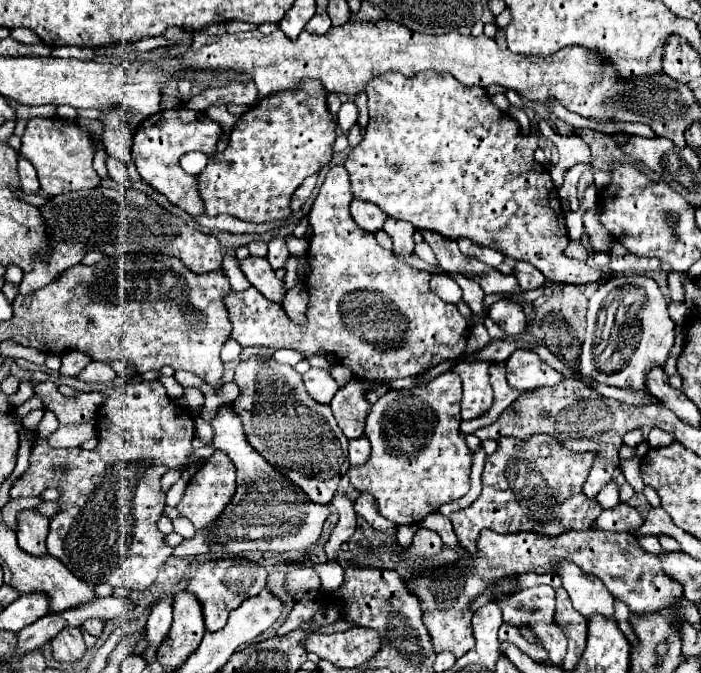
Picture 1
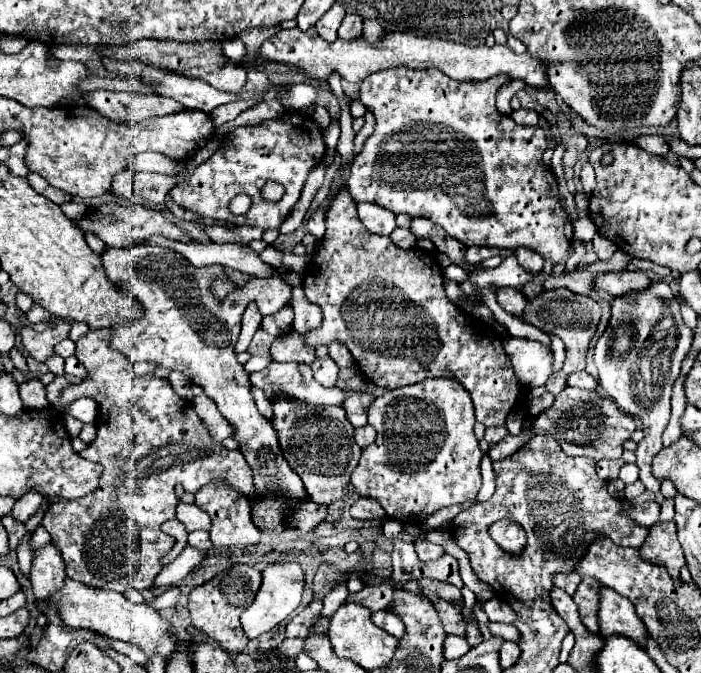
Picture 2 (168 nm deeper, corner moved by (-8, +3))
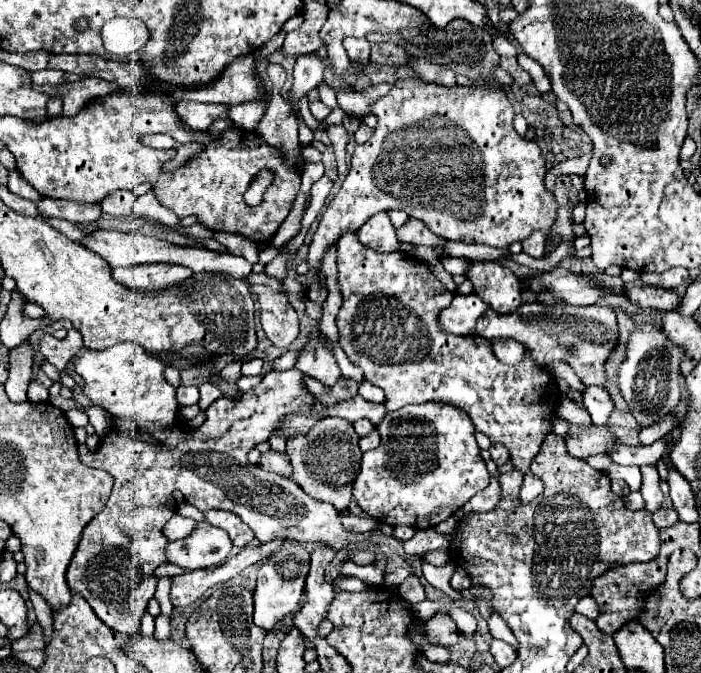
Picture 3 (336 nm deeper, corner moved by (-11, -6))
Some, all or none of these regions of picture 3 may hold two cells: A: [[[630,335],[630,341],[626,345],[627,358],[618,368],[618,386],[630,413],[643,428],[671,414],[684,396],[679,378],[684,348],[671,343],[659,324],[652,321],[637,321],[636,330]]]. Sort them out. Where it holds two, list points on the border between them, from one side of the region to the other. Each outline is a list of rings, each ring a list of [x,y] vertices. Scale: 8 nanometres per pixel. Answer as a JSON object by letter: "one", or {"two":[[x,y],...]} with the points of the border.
{"A":"one"}

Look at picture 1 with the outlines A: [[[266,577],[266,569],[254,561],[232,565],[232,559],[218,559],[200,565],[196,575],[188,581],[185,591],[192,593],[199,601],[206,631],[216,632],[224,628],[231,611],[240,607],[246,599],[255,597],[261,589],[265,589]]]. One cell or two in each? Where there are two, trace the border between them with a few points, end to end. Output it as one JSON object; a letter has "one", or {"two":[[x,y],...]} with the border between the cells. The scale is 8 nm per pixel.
{"A":"one"}

